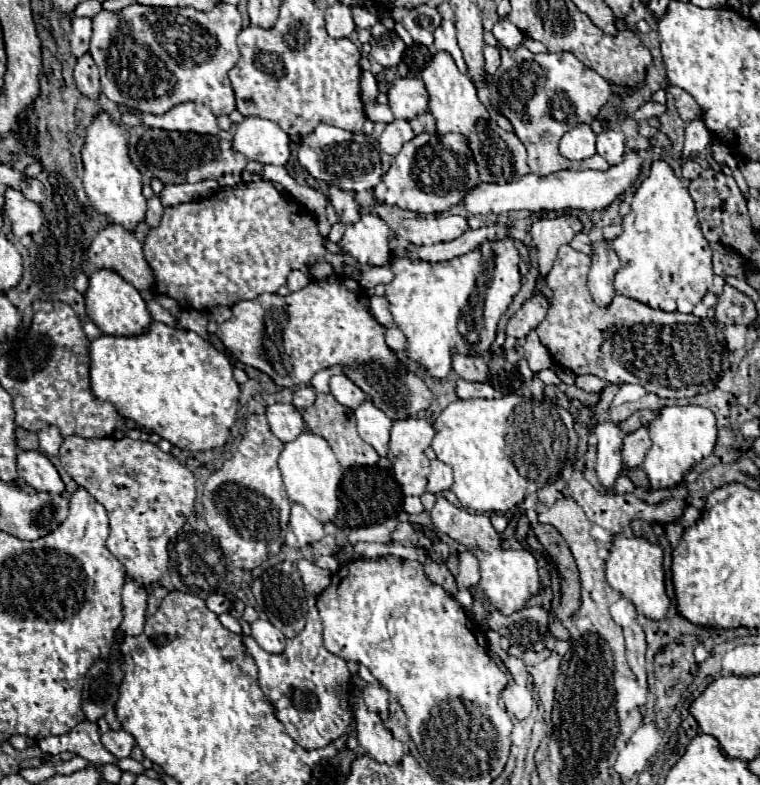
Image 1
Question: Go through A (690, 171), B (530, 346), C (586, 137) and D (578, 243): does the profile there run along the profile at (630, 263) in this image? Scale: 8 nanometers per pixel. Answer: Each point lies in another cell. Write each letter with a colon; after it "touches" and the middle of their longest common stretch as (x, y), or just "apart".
A: touches (682, 178)
B: apart
C: apart
D: apart

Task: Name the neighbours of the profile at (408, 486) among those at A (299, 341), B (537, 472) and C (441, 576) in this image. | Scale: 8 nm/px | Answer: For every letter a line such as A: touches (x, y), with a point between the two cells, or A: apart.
A: touches (405, 418)
B: touches (433, 436)
C: apart

